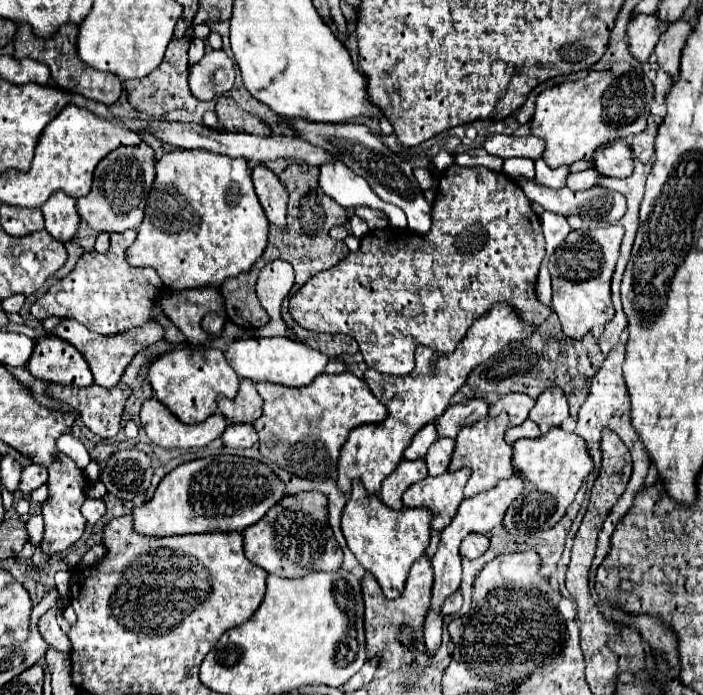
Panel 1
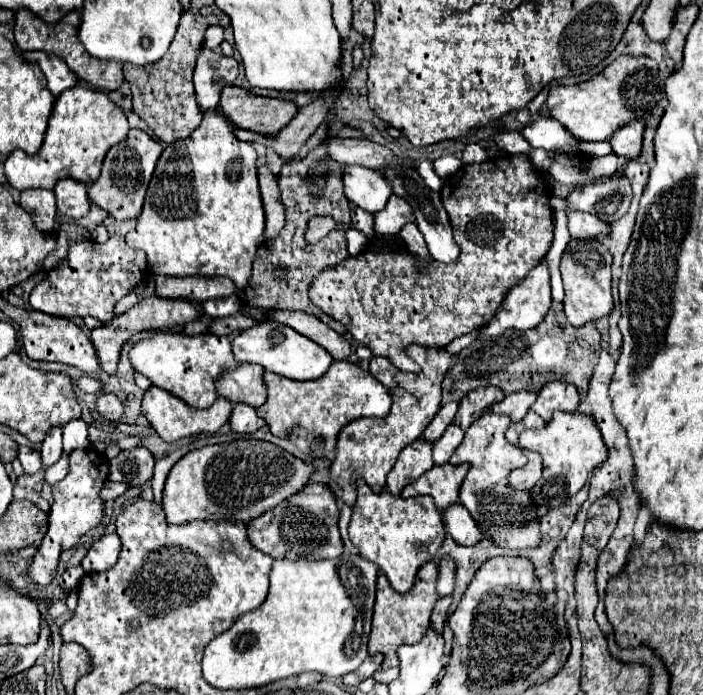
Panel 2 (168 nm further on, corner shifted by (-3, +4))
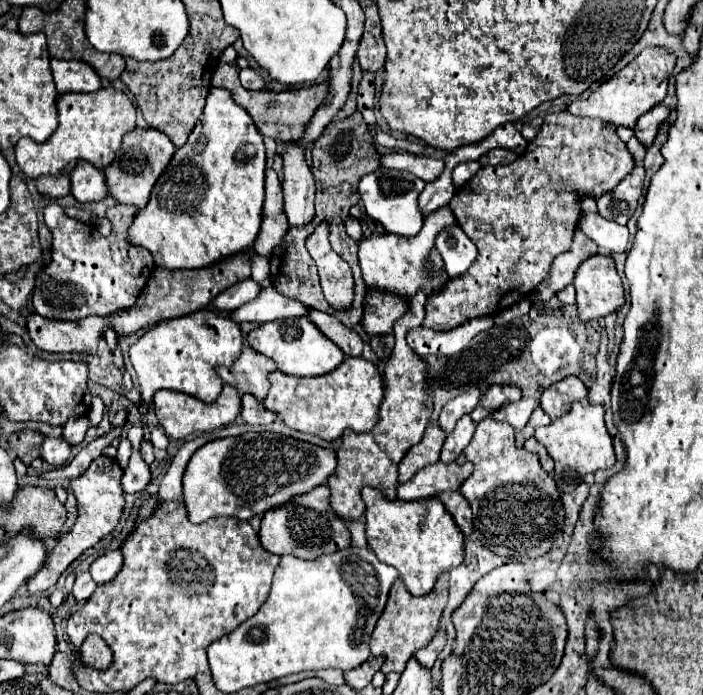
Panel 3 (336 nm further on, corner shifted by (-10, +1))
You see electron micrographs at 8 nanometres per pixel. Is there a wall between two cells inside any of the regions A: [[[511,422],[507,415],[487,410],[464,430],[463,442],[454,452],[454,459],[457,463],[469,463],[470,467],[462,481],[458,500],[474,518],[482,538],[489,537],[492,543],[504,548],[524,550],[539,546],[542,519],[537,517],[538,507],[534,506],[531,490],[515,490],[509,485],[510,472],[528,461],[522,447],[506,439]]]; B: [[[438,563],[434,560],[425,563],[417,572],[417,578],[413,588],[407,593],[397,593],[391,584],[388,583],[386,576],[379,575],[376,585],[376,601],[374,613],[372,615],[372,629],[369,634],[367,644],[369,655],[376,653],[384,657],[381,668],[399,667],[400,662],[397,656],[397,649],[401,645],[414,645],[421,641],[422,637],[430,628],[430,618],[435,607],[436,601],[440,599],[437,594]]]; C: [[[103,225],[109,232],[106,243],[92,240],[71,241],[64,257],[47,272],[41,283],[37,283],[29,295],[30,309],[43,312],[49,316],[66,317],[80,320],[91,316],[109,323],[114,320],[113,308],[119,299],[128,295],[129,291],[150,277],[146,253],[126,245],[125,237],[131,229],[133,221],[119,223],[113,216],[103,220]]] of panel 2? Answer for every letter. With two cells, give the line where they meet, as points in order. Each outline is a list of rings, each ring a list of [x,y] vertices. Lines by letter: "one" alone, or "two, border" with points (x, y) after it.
A: one
B: one
C: one

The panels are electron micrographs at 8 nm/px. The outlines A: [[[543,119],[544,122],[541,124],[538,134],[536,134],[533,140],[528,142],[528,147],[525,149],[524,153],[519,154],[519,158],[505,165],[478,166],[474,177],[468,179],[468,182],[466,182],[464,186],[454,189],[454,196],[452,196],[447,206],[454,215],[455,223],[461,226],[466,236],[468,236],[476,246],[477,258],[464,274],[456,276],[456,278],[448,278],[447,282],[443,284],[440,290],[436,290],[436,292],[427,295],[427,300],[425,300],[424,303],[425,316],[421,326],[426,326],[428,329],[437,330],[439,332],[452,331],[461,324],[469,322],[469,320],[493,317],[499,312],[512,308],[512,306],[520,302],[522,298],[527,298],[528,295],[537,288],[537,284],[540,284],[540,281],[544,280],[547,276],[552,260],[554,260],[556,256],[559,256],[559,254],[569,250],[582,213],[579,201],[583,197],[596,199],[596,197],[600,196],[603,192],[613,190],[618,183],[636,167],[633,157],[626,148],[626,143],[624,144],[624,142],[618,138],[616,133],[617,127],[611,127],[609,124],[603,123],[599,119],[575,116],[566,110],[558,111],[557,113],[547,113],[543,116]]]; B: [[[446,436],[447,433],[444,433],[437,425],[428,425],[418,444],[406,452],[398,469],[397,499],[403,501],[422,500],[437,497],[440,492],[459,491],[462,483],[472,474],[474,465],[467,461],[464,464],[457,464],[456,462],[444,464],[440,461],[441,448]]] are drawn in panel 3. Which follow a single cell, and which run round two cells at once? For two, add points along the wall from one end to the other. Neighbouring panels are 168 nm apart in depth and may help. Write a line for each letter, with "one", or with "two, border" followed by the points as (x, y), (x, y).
A: one
B: two, border (439, 461), (422, 467), (406, 482), (399, 483)

